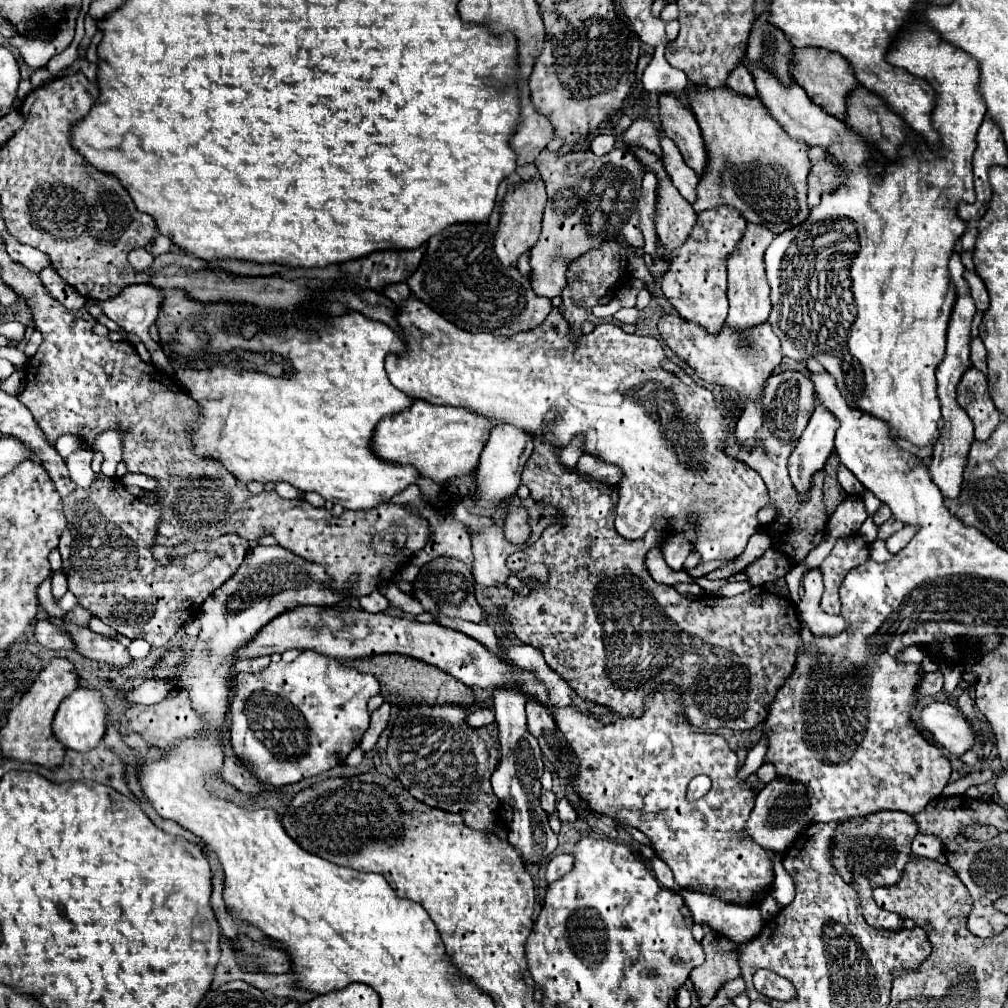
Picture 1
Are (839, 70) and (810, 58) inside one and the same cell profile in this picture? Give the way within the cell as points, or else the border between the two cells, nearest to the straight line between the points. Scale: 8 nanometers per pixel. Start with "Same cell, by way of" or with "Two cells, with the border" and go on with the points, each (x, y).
Same cell, by way of (822, 70)

